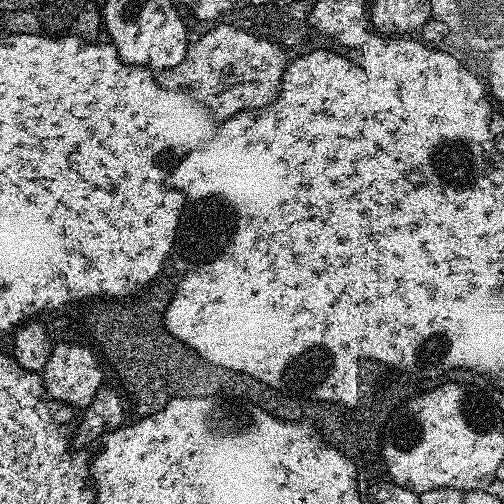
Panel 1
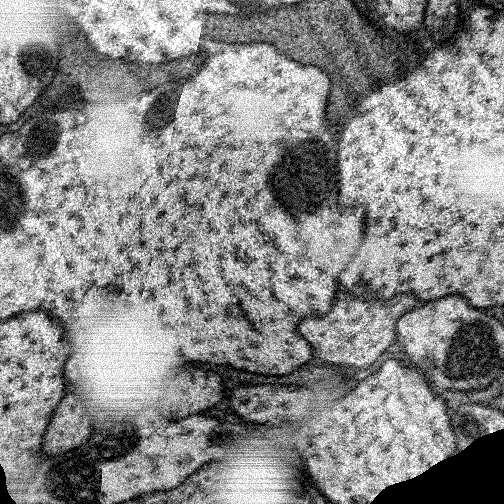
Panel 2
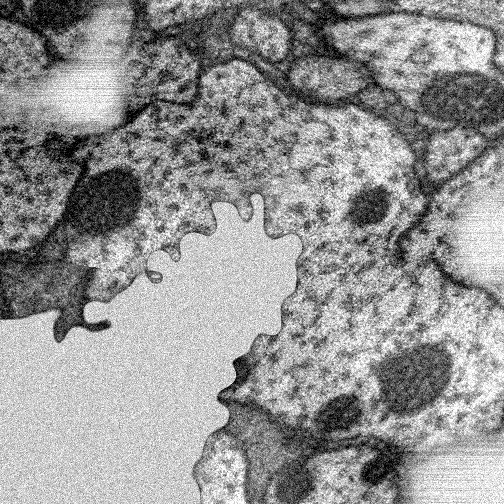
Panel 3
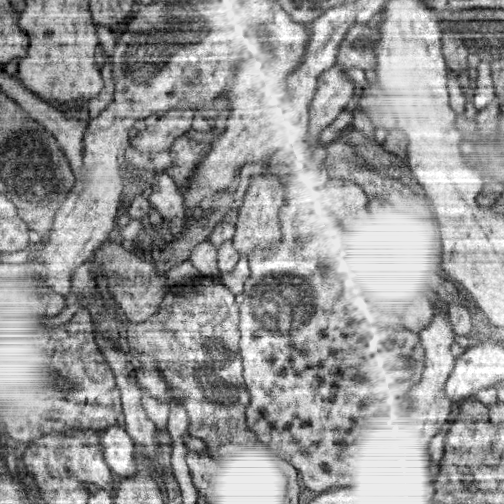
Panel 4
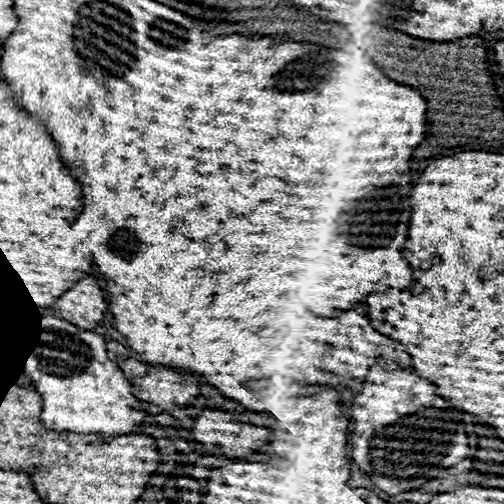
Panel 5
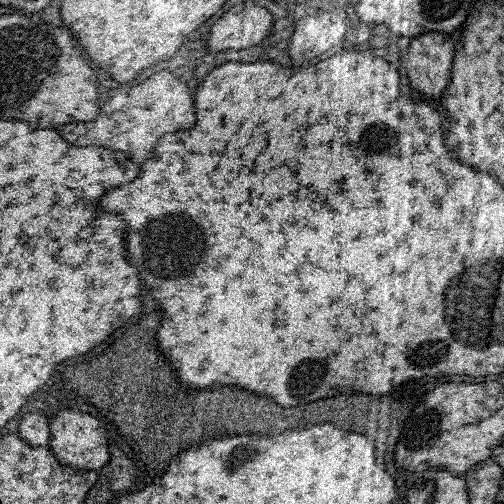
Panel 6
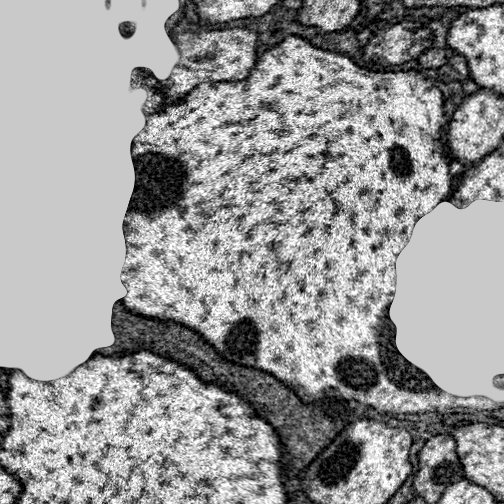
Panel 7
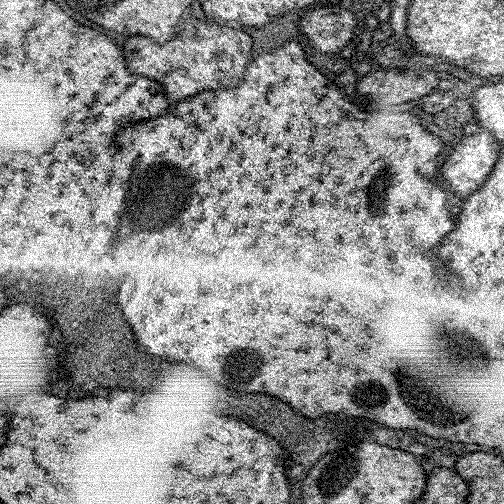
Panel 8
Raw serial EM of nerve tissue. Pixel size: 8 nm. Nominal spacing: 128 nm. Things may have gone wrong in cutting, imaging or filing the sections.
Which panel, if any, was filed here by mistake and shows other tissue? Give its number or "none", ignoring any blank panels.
4

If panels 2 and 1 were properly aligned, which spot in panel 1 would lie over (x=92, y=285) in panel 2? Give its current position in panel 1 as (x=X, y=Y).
(x=455, y=198)

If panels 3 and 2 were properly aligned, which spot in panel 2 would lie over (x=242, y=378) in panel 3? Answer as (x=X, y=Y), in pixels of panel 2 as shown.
(x=152, y=117)

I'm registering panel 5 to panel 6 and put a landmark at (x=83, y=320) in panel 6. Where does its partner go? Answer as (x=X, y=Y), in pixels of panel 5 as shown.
(x=465, y=179)

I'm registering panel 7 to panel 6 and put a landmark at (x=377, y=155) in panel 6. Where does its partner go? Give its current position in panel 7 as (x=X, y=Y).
(x=395, y=177)

